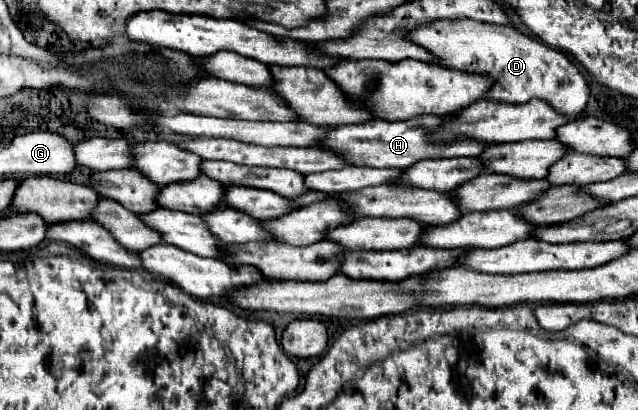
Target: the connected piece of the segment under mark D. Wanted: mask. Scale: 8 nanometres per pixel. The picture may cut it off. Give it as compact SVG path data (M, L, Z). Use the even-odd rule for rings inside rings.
M448 20L420 24L408 38L440 56L440 64L448 68L494 76L496 84L486 94L486 98L490 100L518 104L540 98L568 116L580 114L590 100L590 86L584 74L562 50L546 46L544 42L522 34L516 28L472 20Z

